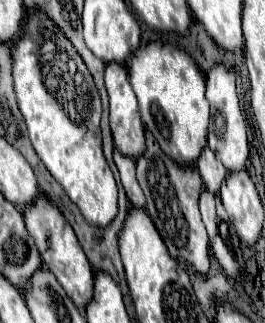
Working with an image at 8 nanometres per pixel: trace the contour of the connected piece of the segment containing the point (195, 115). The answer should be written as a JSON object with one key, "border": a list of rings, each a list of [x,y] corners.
{"border":[[[151,42],[133,54],[129,80],[139,100],[143,124],[155,136],[161,150],[179,166],[195,164],[207,144],[210,106],[205,98],[205,78],[193,58],[175,46]]]}

